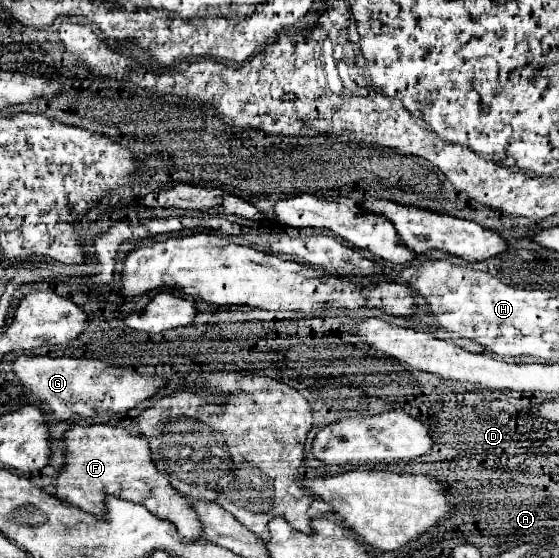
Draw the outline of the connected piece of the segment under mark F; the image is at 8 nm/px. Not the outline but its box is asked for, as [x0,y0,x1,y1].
[54,423,202,539]

